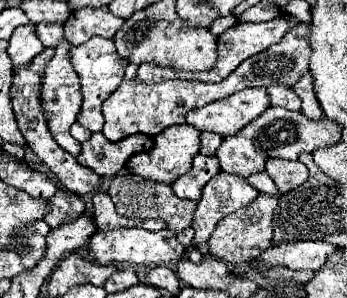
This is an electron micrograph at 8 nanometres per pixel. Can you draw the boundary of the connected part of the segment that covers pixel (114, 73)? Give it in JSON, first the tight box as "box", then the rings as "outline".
{"box":[70,37,124,133],"outline":[[[92,37],[88,39],[84,45],[78,47],[70,47],[70,61],[74,65],[74,71],[78,73],[80,81],[82,81],[82,109],[78,113],[78,123],[86,129],[90,129],[92,133],[102,131],[104,125],[104,117],[102,117],[102,101],[116,91],[116,87],[122,83],[124,77],[124,61],[120,61],[120,57],[116,57],[116,47],[112,39],[104,39],[104,37]]]}

